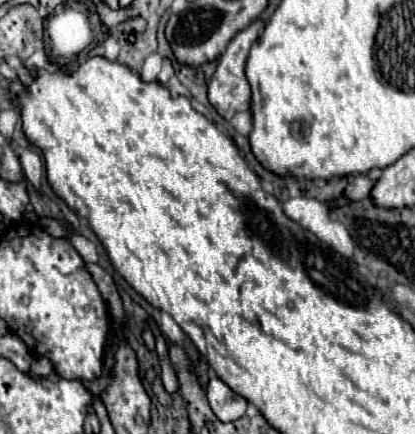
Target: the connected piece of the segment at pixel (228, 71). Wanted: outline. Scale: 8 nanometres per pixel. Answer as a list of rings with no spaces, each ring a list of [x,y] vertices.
[[[260,20],[252,22],[248,28],[240,30],[228,44],[226,52],[218,58],[218,66],[216,66],[216,72],[208,84],[208,100],[210,104],[218,110],[218,114],[226,120],[230,120],[238,110],[248,110],[250,108],[250,88],[248,88],[248,82],[244,78],[244,64],[246,64],[246,58],[248,58],[248,52],[250,52],[250,46],[256,42],[258,34],[264,30],[264,24]]]

